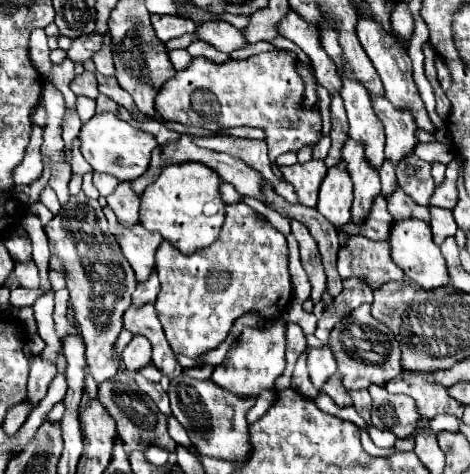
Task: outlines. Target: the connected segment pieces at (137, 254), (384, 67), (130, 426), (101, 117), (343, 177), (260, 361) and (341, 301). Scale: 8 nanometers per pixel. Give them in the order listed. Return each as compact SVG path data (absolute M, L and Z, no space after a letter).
M105 208L103 212L107 216L111 234L115 236L117 244L121 246L127 262L135 272L137 282L145 282L155 270L155 250L159 248L163 238L155 232L145 230L141 224L135 224L133 228L121 226L111 208Z
M359 12L357 36L359 36L359 42L361 42L361 46L365 48L369 60L373 62L373 66L377 68L377 72L379 72L379 76L381 76L381 80L383 80L387 100L389 100L395 108L407 110L407 112L413 116L415 124L417 124L421 130L425 130L425 132L435 132L435 126L433 126L433 122L429 120L427 110L425 110L425 106L423 106L423 100L421 100L421 96L419 96L419 92L417 92L415 82L413 82L413 70L411 70L411 58L409 58L409 54L395 42L395 38L393 38L391 34L385 32L367 12Z
M109 380L99 386L99 400L115 418L117 432L123 438L123 444L127 446L127 454L131 454L137 448L143 450L143 446L151 446L151 444L166 449L167 452L176 449L177 443L167 434L167 418L157 410L155 402L151 402L149 396L139 396L135 392L121 392L119 382Z
M111 112L97 114L87 124L83 124L79 138L81 138L81 154L91 164L91 168L95 172L111 174L121 182L131 182L141 174L145 174L151 160L151 152L157 148L155 136L143 130L137 130L129 122L115 118L115 114Z
M345 162L331 168L319 190L317 210L323 218L327 218L333 226L341 228L351 222L351 202L353 202L353 186L351 178L345 170Z
M271 320L273 324L265 324L265 328L245 328L239 340L229 348L227 358L213 372L211 380L239 398L259 396L261 390L271 390L277 376L281 376L285 368L285 326L283 320Z
M347 278L343 280L343 290L341 294L331 302L331 306L325 306L325 312L317 324L315 336L327 344L329 332L331 328L343 320L347 314L351 314L351 310L355 310L361 304L371 304L373 302L373 290L361 282L359 278Z

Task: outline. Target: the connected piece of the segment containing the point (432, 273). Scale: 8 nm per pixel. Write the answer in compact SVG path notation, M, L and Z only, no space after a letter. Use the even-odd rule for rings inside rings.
M411 218L411 220L397 220L393 224L393 228L391 228L389 244L393 248L393 252L391 252L393 262L419 288L423 288L423 290L437 290L437 288L449 286L449 274L447 274L445 258L443 258L439 246L435 246L433 236L431 236L431 228L429 228L427 222L421 222L421 220L415 220L415 218Z

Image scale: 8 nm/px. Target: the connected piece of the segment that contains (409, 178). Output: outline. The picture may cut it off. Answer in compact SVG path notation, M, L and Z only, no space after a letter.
M415 154L401 160L401 164L395 168L399 186L421 206L429 204L429 198L435 190L433 178L431 178L431 164L423 162Z

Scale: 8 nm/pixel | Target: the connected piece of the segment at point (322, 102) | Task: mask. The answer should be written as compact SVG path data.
M317 86L319 90L319 110L323 116L323 134L329 136L331 132L331 94L323 90L323 86Z

